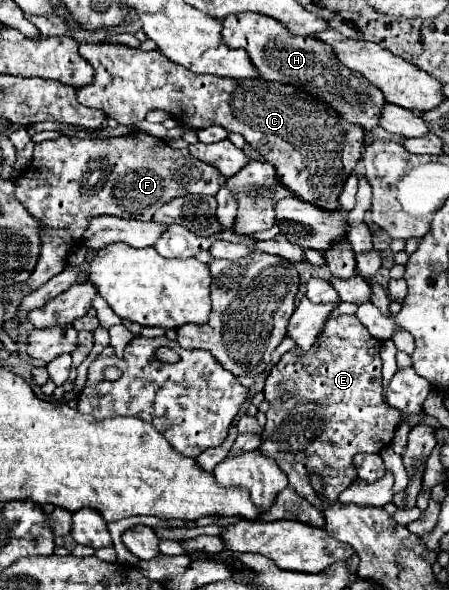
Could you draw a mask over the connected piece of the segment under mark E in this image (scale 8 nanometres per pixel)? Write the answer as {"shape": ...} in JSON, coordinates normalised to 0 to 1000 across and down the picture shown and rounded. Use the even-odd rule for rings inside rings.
{"shape":[[[755,536],[755,539],[742,539],[742,542],[733,542],[733,546],[724,549],[719,566],[710,569],[706,583],[702,583],[688,597],[675,597],[675,600],[670,600],[670,597],[657,593],[657,590],[644,593],[644,597],[635,597],[635,600],[626,603],[626,610],[608,620],[608,627],[604,627],[595,647],[590,647],[590,678],[604,685],[604,692],[599,692],[599,698],[595,698],[595,719],[590,719],[586,732],[581,732],[581,756],[577,756],[577,766],[590,769],[595,776],[608,776],[608,780],[621,786],[621,793],[635,797],[635,803],[639,803],[639,810],[644,810],[644,824],[648,824],[670,844],[679,844],[688,854],[697,854],[697,858],[710,861],[710,864],[719,864],[724,854],[719,854],[719,847],[710,844],[706,831],[702,831],[697,820],[693,820],[693,800],[710,803],[710,810],[715,810],[715,817],[719,817],[719,844],[724,844],[724,851],[728,851],[728,854],[746,854],[751,841],[755,841],[773,824],[782,824],[782,820],[795,814],[795,793],[786,790],[786,773],[791,773],[791,769],[808,769],[808,766],[849,766],[849,763],[857,763],[857,759],[871,753],[875,736],[880,736],[880,725],[884,725],[884,719],[889,719],[889,712],[893,712],[889,702],[884,702],[884,695],[866,692],[862,681],[853,678],[853,668],[849,668],[849,607],[844,607],[844,590],[849,590],[849,586],[853,586],[853,580],[840,576],[840,573],[831,573],[831,569],[822,566],[822,559],[817,559],[791,536]]]}

